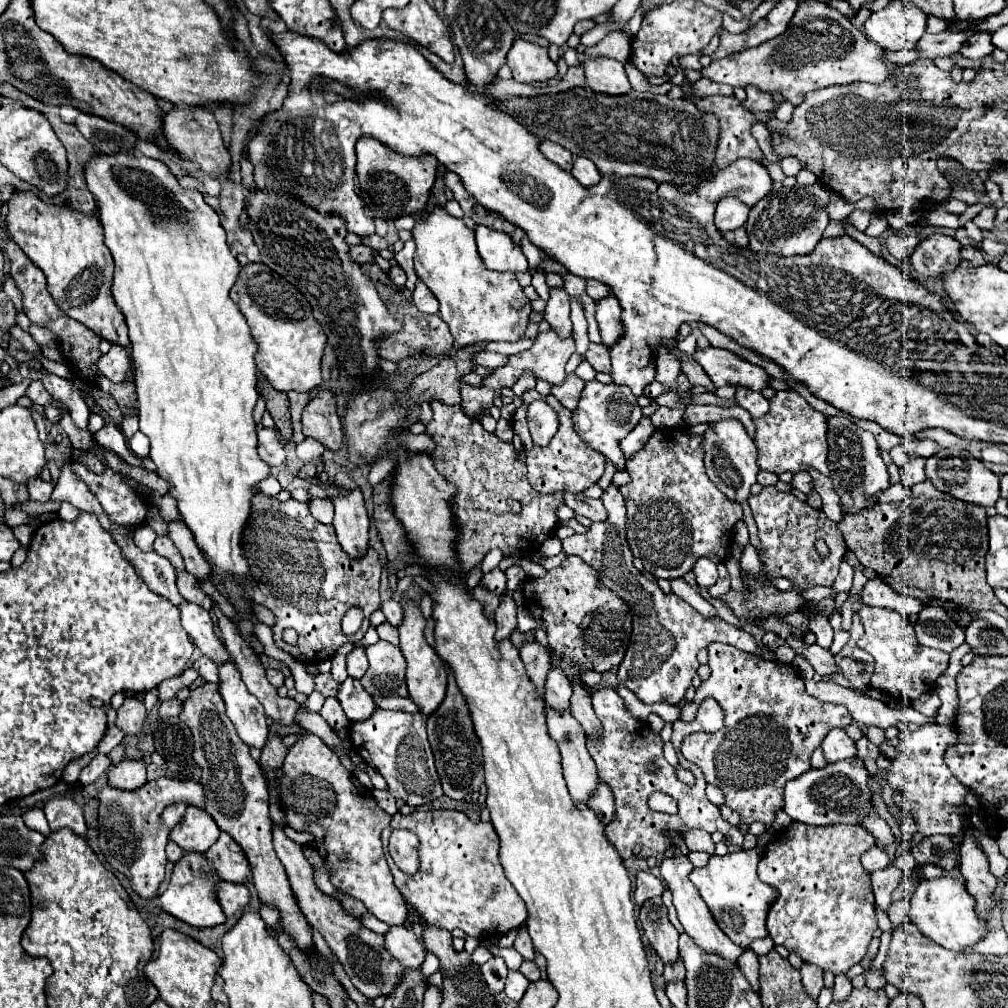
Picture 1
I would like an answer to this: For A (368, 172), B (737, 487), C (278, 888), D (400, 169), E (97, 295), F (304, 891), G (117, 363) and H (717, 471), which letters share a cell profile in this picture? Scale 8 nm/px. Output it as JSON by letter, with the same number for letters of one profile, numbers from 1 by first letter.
{"A":1,"B":2,"C":3,"D":1,"E":4,"F":5,"G":6,"H":2}

